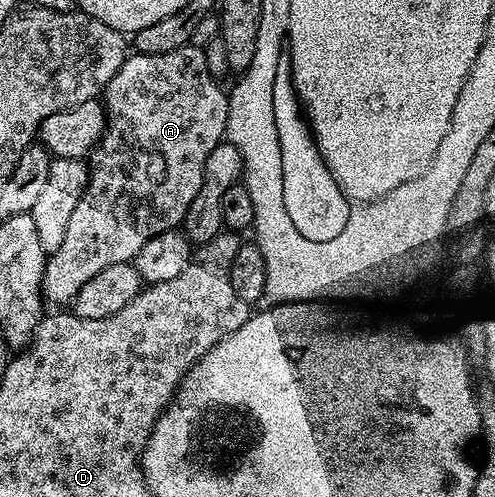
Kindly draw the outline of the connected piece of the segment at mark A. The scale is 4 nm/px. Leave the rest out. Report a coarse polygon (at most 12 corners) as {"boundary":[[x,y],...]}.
{"boundary":[[192,43],[101,93],[43,299],[182,225],[228,93]]}

